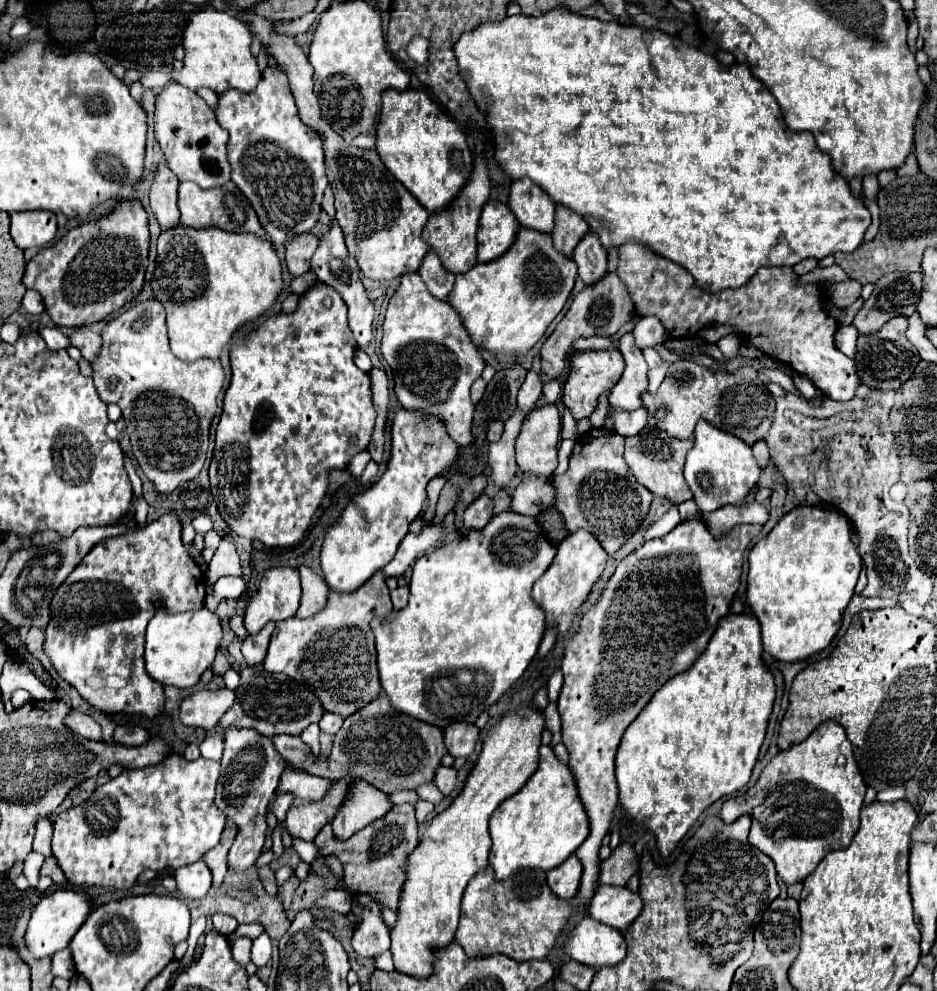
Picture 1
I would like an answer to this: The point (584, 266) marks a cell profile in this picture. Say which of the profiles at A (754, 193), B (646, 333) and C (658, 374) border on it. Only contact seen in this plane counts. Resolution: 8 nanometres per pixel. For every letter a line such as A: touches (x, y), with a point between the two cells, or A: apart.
A: touches (599, 240)
B: apart
C: apart

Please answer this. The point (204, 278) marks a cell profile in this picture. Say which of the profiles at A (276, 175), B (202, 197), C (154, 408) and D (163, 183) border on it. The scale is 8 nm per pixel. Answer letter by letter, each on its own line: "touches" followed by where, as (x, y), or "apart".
A: touches (270, 241)
B: touches (222, 229)
C: touches (168, 339)
D: touches (171, 228)

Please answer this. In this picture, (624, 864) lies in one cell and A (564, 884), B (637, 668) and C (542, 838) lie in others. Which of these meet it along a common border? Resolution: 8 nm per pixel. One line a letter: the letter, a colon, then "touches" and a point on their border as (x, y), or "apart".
A: apart
B: touches (598, 873)
C: apart

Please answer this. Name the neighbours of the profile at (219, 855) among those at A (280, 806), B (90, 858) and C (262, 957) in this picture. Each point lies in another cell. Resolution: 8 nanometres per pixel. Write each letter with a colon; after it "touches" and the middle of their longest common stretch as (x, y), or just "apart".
A: apart
B: touches (216, 844)
C: apart

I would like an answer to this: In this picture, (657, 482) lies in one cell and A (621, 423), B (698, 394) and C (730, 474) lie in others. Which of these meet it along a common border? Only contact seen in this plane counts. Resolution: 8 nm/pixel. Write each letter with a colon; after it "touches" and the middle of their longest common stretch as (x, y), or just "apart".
A: touches (638, 432)
B: touches (667, 435)
C: touches (686, 482)

